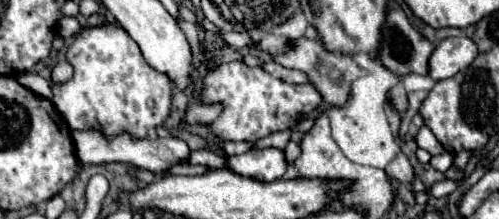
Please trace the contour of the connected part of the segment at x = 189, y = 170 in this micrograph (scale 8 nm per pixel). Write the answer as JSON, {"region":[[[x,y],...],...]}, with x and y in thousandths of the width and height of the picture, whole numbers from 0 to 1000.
{"region":[[[347,753],[331,790],[335,799],[403,799],[411,781],[419,781],[419,772],[407,753]]]}

